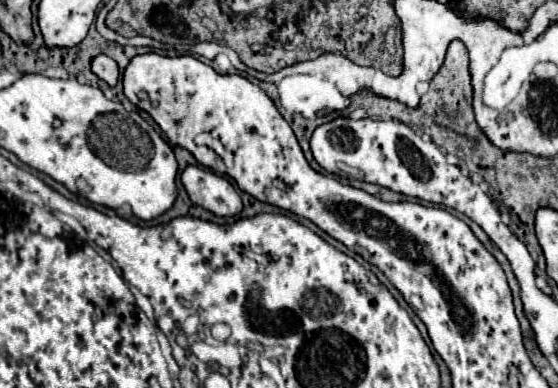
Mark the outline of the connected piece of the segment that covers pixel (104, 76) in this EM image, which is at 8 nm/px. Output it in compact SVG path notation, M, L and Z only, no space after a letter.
M98 54L98 56L92 58L92 64L90 64L90 66L92 66L92 72L94 72L100 80L108 82L110 86L114 86L114 84L118 82L118 76L120 76L118 64L114 64L114 60L112 60L110 56Z

